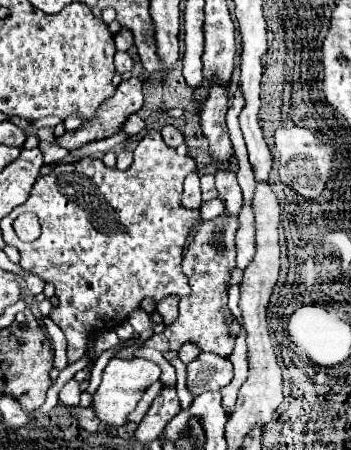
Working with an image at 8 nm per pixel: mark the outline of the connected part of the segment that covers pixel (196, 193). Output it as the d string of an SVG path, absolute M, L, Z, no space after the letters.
M193 171L185 179L185 189L183 189L181 205L185 209L199 209L201 203L203 203L203 199L201 199L201 187L199 187L199 171Z

